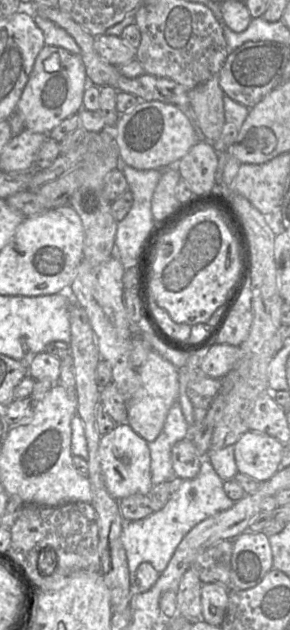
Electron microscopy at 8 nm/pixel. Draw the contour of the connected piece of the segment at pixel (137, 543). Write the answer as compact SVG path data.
M203 456L198 475L193 479L184 480L161 510L136 521L122 519L121 541L126 552L133 592L136 589L136 570L142 562L150 563L158 573L162 573L179 543L193 527L234 505L236 501L226 495L223 483L224 481L215 472L208 456Z

